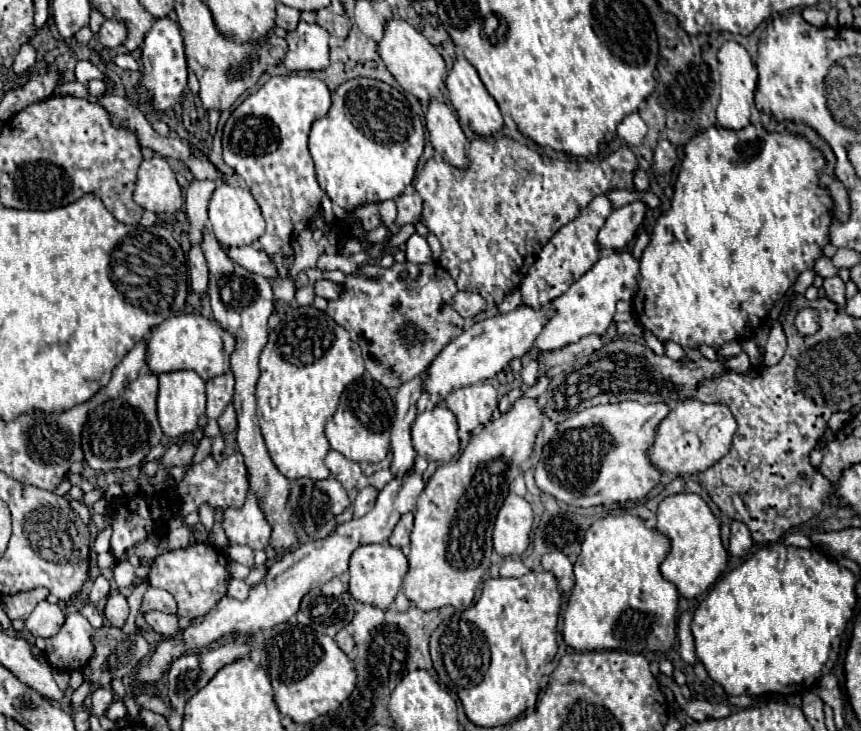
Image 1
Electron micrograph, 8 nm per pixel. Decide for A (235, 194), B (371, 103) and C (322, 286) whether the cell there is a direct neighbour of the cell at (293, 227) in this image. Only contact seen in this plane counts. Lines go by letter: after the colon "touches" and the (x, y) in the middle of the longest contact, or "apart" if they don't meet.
A: touches (259, 209)
B: touches (311, 154)
C: apart

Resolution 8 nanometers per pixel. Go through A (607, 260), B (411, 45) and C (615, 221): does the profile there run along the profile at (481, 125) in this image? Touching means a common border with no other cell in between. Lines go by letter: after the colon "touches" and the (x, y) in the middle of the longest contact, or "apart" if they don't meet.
A: apart
B: touches (444, 80)
C: apart

